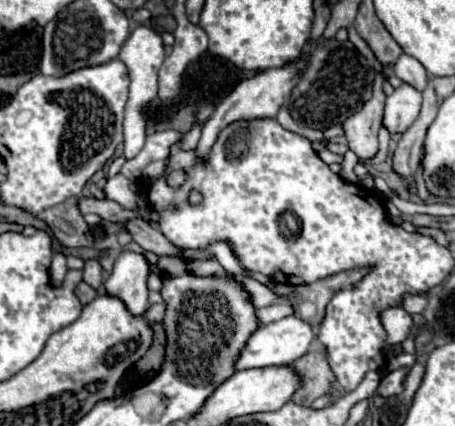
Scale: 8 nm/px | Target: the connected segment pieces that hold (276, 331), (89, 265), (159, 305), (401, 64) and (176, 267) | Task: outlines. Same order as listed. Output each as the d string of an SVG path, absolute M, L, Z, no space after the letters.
M287 316L283 320L271 322L267 326L261 326L247 342L245 350L241 352L237 360L237 370L247 370L247 368L263 368L263 366L285 366L293 364L301 356L309 352L311 342L317 340L317 332L313 330L311 324L297 316Z
M87 260L85 266L83 266L83 280L93 286L93 288L99 288L101 282L103 282L103 268L101 268L101 262L99 260Z
M157 300L157 302L151 302L151 304L149 304L149 308L147 308L147 312L145 312L145 318L147 318L147 320L153 320L153 322L161 322L163 312L165 312L165 304L163 304L161 300Z
M401 54L393 66L395 76L401 78L403 82L409 82L411 86L417 86L417 90L425 90L425 82L427 82L427 72L425 68L411 56Z
M159 256L159 270L165 270L167 274L183 274L187 270L187 264L181 258Z

